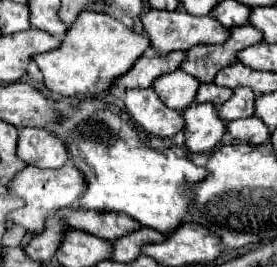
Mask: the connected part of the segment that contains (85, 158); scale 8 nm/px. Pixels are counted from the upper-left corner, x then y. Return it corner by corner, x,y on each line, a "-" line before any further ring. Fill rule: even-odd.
85,100
77,112
63,116
53,132
67,144
77,160
79,170
87,178
87,192
81,196
81,206
97,212
125,212
147,228
159,232
175,232
183,220
189,220
189,206
193,204
193,186
207,178
207,168
195,166
189,158
173,152
163,154
149,150
137,130
121,120
105,102

